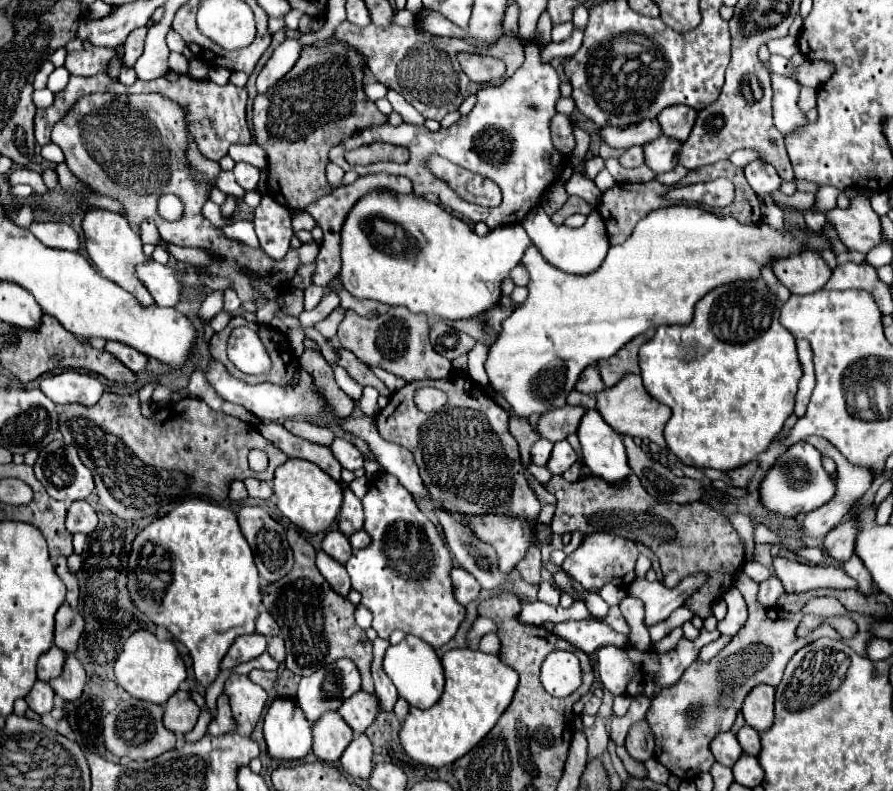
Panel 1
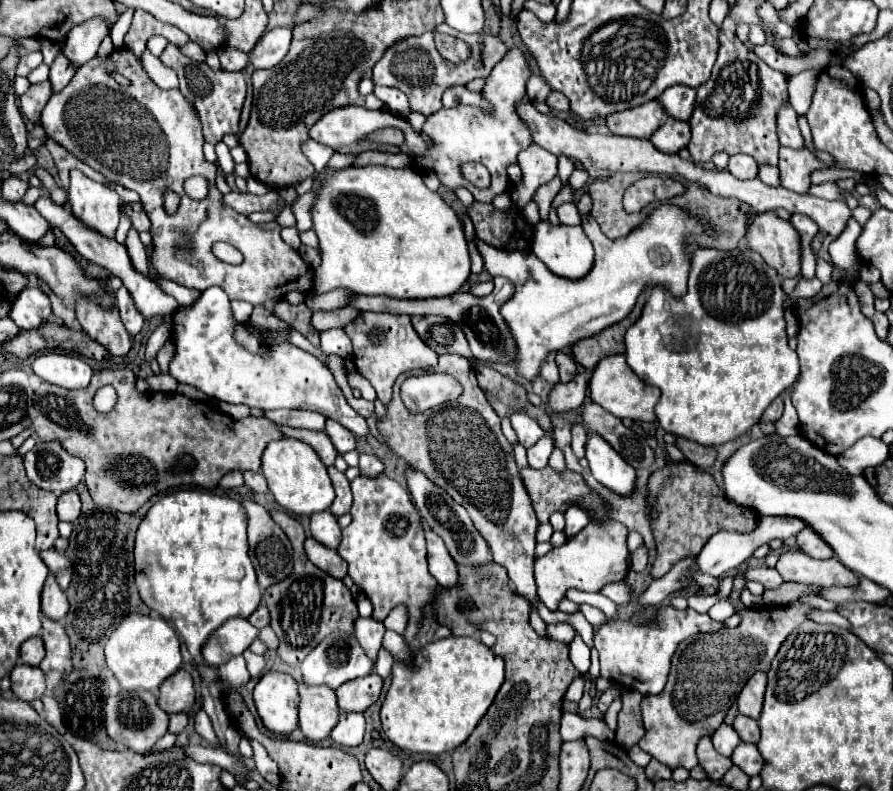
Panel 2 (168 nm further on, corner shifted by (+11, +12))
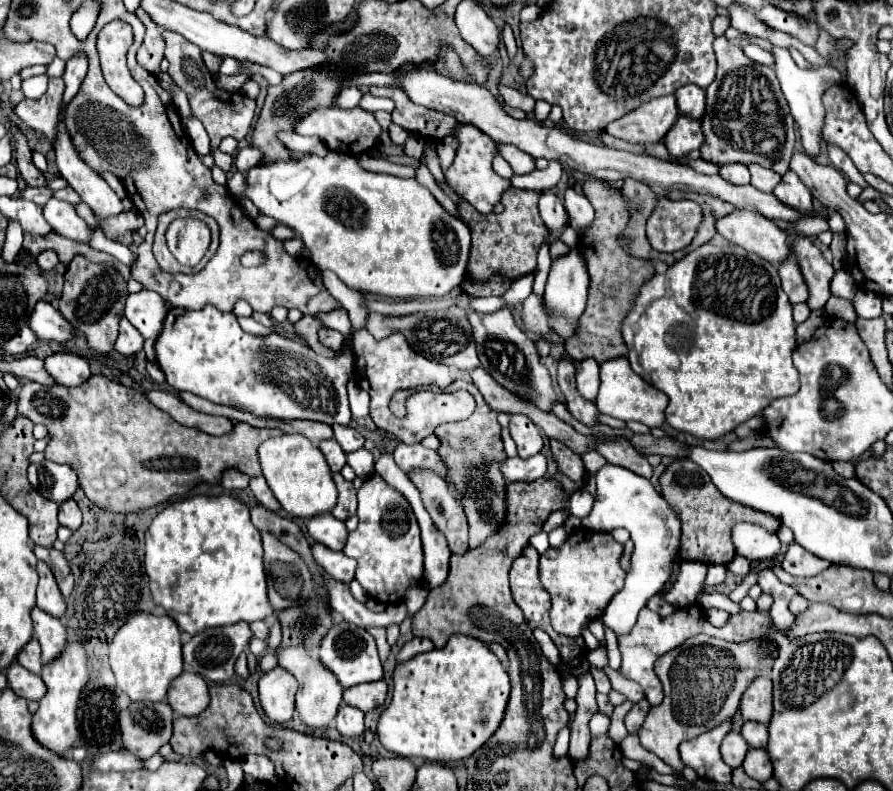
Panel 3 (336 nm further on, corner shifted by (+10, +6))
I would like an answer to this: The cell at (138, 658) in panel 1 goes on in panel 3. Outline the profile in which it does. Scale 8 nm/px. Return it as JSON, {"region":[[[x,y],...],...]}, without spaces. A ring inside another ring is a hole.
{"region":[[[149,612],[133,614],[113,636],[109,646],[109,662],[117,678],[117,688],[133,702],[165,700],[169,684],[183,672],[179,626],[169,616],[155,616]]]}

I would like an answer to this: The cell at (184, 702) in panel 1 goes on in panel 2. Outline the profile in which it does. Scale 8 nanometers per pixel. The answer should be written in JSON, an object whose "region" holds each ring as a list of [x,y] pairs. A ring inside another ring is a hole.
{"region":[[[178,670],[158,690],[158,706],[168,714],[190,708],[194,700],[196,700],[194,680],[186,670]]]}

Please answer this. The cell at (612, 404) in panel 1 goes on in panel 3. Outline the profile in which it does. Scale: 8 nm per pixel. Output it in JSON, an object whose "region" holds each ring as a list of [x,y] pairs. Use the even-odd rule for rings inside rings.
{"region":[[[625,356],[615,358],[615,360],[607,360],[601,364],[601,388],[599,388],[599,396],[595,400],[597,410],[603,414],[609,414],[613,418],[619,420],[635,420],[641,422],[649,428],[659,428],[665,422],[665,408],[669,398],[659,392],[657,388],[651,388],[639,374],[635,374],[629,366],[629,360]]]}

